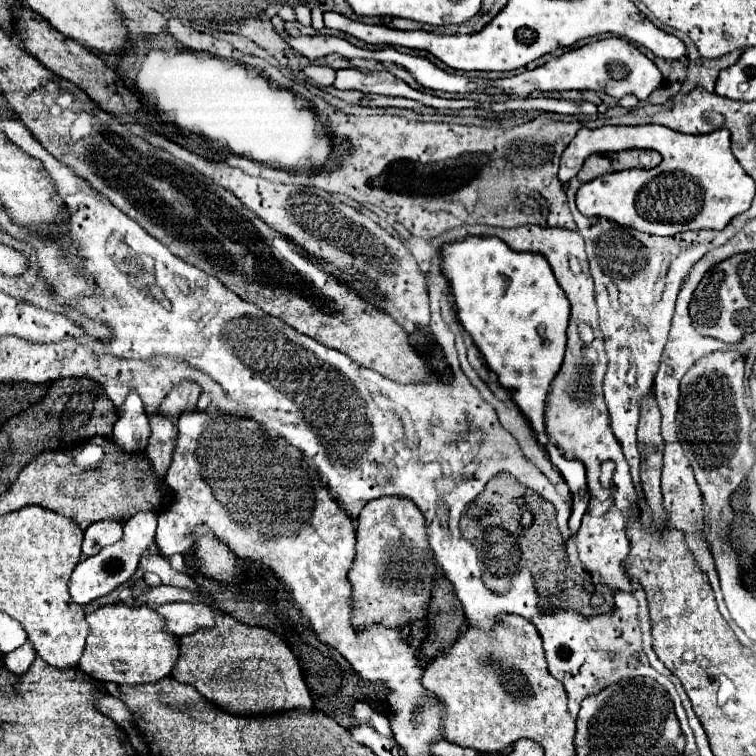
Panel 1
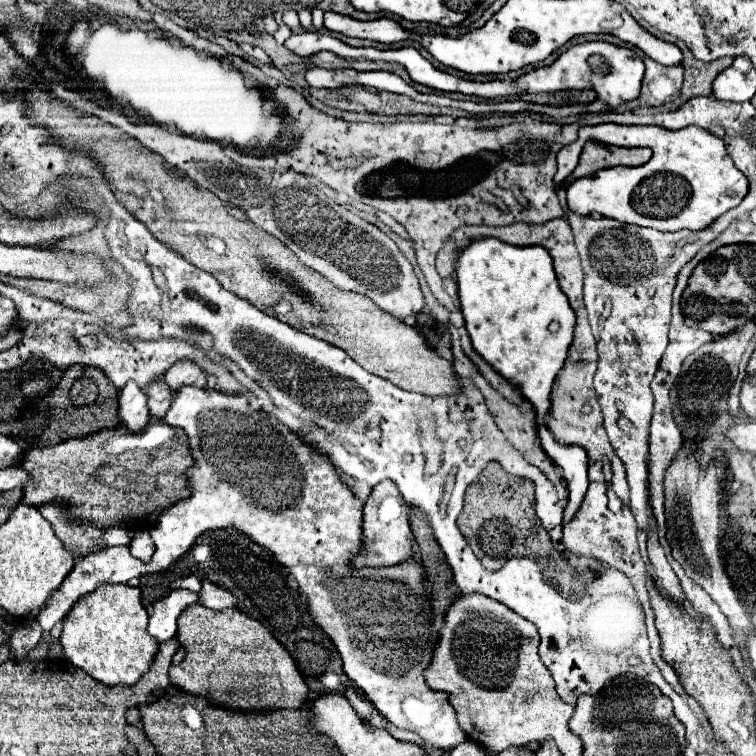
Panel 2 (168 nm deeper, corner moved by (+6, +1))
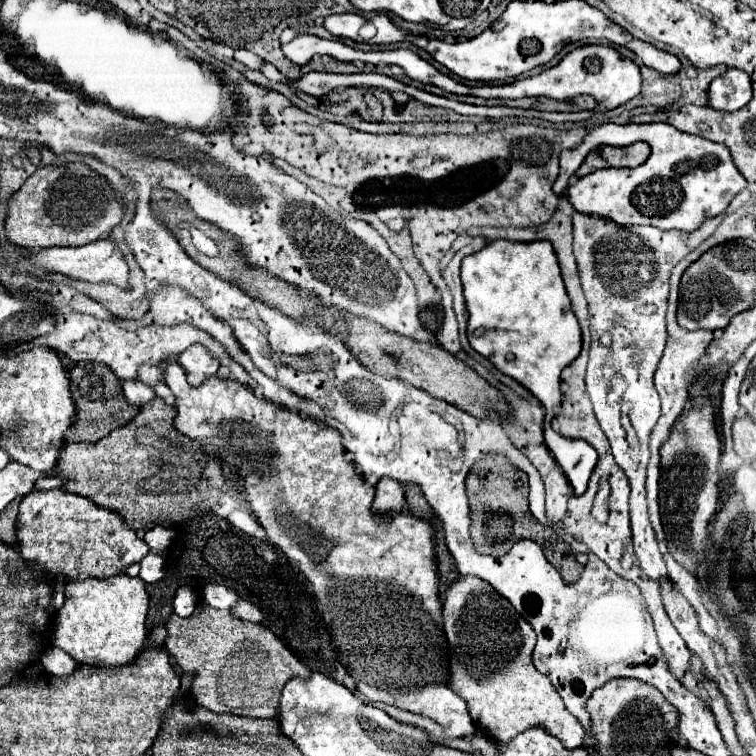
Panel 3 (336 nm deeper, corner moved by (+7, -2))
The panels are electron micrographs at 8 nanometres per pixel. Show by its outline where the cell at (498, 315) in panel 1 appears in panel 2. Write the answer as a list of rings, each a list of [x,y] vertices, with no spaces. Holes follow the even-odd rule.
[[[479,238],[461,250],[455,272],[457,272],[461,312],[463,312],[465,328],[471,336],[473,348],[493,366],[495,372],[507,378],[533,404],[537,414],[537,432],[539,432],[541,446],[553,458],[553,462],[559,468],[563,468],[563,478],[567,480],[567,490],[569,490],[569,504],[563,514],[563,524],[567,524],[579,510],[587,492],[587,454],[581,446],[563,446],[555,442],[555,438],[545,426],[545,416],[551,406],[549,404],[551,386],[557,372],[563,368],[569,344],[573,340],[573,326],[575,326],[575,312],[571,310],[567,296],[561,292],[557,284],[557,278],[553,272],[553,260],[549,252],[541,246],[509,246],[497,238]]]

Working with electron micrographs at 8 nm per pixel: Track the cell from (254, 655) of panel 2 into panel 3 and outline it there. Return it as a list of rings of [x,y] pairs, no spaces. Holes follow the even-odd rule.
[[[198,601],[194,615],[182,619],[172,615],[166,623],[166,651],[174,655],[176,665],[192,675],[190,691],[196,697],[196,703],[214,711],[214,713],[230,713],[242,717],[274,717],[278,713],[282,687],[294,677],[310,677],[310,669],[290,653],[286,645],[264,625],[254,625],[238,619],[232,611],[220,611],[210,607],[204,601]]]

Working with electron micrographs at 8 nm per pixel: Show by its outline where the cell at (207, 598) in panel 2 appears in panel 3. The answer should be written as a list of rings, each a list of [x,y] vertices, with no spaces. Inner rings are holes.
[[[248,601],[236,603],[236,605],[232,607],[232,613],[238,615],[240,619],[244,619],[244,621],[250,621],[250,623],[262,623],[264,617],[266,617],[256,605],[252,605],[252,603],[248,603]]]

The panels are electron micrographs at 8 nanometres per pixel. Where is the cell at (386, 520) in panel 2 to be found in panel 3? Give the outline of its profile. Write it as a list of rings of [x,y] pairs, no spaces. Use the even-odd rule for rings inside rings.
[[[382,477],[376,485],[376,497],[374,497],[374,511],[386,513],[386,511],[402,511],[404,509],[404,487],[390,477]]]

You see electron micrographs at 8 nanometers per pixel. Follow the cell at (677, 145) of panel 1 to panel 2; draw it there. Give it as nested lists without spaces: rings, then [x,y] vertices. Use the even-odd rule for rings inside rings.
[[[599,124],[599,126],[581,126],[579,138],[567,146],[563,146],[557,154],[557,160],[569,162],[577,160],[585,140],[595,140],[599,144],[611,146],[647,146],[653,150],[653,180],[645,180],[645,184],[691,184],[691,200],[687,200],[687,208],[679,212],[679,216],[663,216],[663,220],[651,220],[647,216],[645,228],[655,228],[663,232],[675,230],[705,230],[711,226],[721,214],[735,208],[749,190],[749,182],[743,172],[739,172],[729,158],[725,144],[719,136],[713,136],[701,126],[687,126],[683,130],[665,130],[661,126],[621,126],[621,124]]]

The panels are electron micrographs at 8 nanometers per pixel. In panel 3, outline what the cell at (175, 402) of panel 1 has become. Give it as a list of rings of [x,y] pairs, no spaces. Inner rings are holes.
[[[190,345],[186,351],[182,351],[182,355],[178,357],[178,363],[186,369],[188,373],[188,381],[192,385],[200,385],[206,377],[216,375],[220,363],[218,359],[210,357],[210,351],[206,351],[206,347],[202,345]]]

